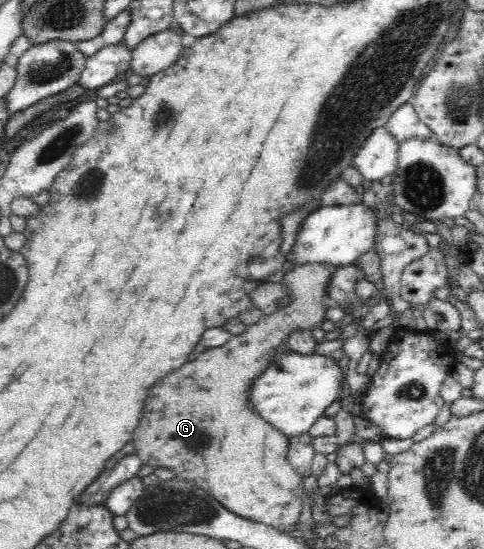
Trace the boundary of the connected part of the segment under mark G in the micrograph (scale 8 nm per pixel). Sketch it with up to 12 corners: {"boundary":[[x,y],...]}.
{"boundary":[[334,268],[163,377],[133,433],[144,465],[281,533],[303,477],[249,404],[295,330],[325,321]]}

